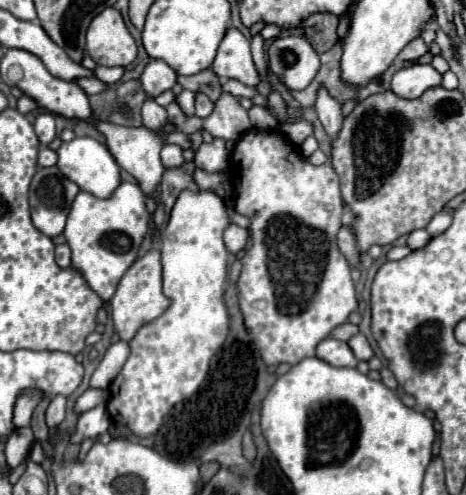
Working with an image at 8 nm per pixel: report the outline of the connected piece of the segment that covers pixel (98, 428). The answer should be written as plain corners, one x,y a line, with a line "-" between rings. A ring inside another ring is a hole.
96,405
94,409
82,413
78,417
76,433
72,435
72,443
82,443
84,439
98,439
102,437
110,427
110,415
106,411
106,405

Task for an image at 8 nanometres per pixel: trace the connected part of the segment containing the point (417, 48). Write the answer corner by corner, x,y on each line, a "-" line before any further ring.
416,37
414,41
410,41
410,43
400,51
398,57
400,57
402,61
416,61
416,59
422,57
426,51
428,51
428,45
426,45
420,37

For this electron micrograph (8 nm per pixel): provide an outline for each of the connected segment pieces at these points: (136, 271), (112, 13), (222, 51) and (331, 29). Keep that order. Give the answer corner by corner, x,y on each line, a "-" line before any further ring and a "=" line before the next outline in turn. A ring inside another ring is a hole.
150,249
144,257
134,261
134,265
120,279
110,305
112,305
114,329
122,341
130,341
140,327
158,319
168,309
170,299
162,293
162,263
158,249
=
108,7
88,27
86,49
98,65
130,65
136,59
136,43
128,33
120,11
=
228,27
212,63
212,71
218,77
238,79
250,87
260,83
260,75
250,53
250,41
236,27
=
312,13
308,19
304,19
302,29
310,41
310,45
318,51
324,53
328,51
336,41
336,27
338,27
338,19
332,13

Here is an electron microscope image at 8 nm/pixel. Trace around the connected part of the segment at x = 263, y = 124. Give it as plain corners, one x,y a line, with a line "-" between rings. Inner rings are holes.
254,105
254,107
248,111
248,115
250,115
250,121
252,121
252,125
254,125
256,129
276,129
276,127
278,127
276,117
274,117
266,107

